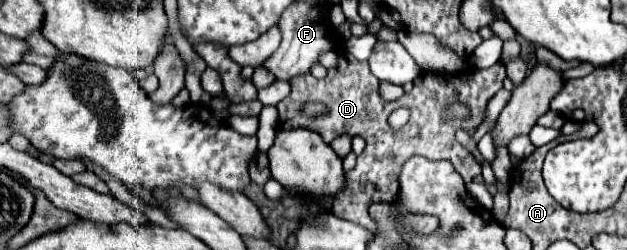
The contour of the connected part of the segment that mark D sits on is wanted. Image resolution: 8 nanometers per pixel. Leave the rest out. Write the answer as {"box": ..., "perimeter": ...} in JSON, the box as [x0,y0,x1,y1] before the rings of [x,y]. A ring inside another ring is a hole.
{"box":[279,53,505,231],"perimeter":[[[341,53],[337,67],[329,69],[325,79],[315,79],[313,75],[299,75],[291,79],[291,93],[287,99],[283,99],[279,109],[279,121],[287,129],[305,127],[323,137],[325,143],[330,144],[335,137],[349,133],[349,135],[361,135],[367,145],[363,153],[357,157],[355,169],[345,173],[345,187],[337,193],[333,203],[333,213],[341,219],[353,221],[363,225],[365,229],[373,231],[375,223],[371,221],[367,209],[371,203],[391,203],[397,197],[399,187],[399,171],[401,165],[413,157],[423,155],[429,159],[447,159],[453,163],[453,167],[461,173],[461,177],[469,183],[477,173],[481,173],[481,165],[475,161],[471,151],[467,151],[461,143],[455,139],[455,129],[469,129],[479,127],[481,115],[485,111],[487,101],[503,87],[505,79],[505,67],[493,65],[489,69],[471,71],[467,75],[459,73],[426,72],[414,81],[413,91],[404,94],[396,101],[385,101],[377,89],[377,77],[373,77],[367,61],[357,61],[351,53]],[[307,103],[323,103],[327,107],[327,113],[323,117],[305,117],[303,109]],[[453,103],[467,105],[471,115],[467,119],[457,119],[457,123],[445,123],[443,111]],[[401,106],[409,107],[411,119],[401,129],[393,129],[387,121],[387,117],[393,113],[393,109]]]}

